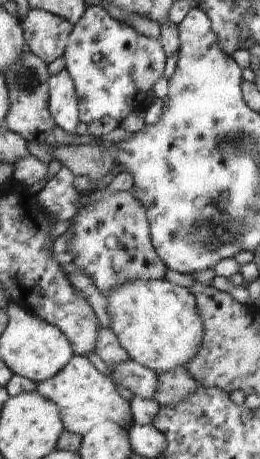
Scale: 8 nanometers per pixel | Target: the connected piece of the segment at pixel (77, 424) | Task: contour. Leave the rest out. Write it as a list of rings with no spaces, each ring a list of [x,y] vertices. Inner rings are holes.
[[[75,355],[71,362],[56,376],[37,384],[36,391],[55,402],[62,414],[66,430],[83,437],[94,426],[104,421],[117,422],[124,429],[131,430],[132,414],[128,402],[116,392],[110,376],[102,376],[88,357]]]

